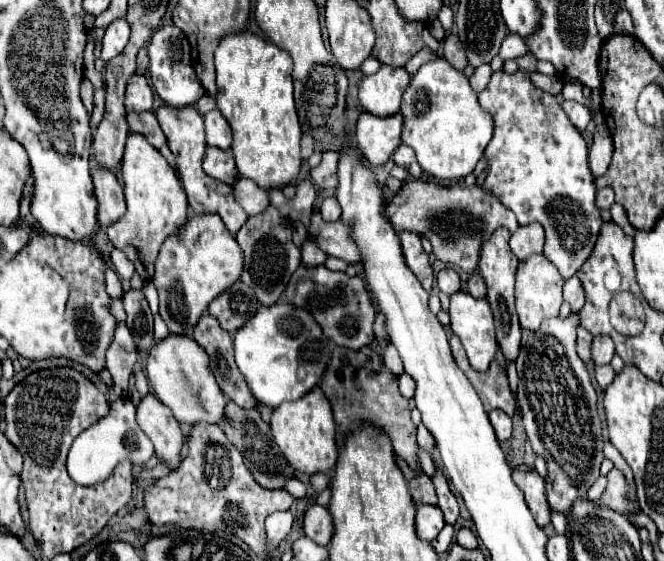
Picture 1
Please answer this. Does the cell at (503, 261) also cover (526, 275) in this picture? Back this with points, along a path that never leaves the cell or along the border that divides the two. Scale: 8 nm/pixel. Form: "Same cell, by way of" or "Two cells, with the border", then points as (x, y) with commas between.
Two cells, with the border (520, 260), (519, 266), (516, 270), (516, 283), (514, 288), (516, 312), (518, 315), (518, 320), (522, 332)

